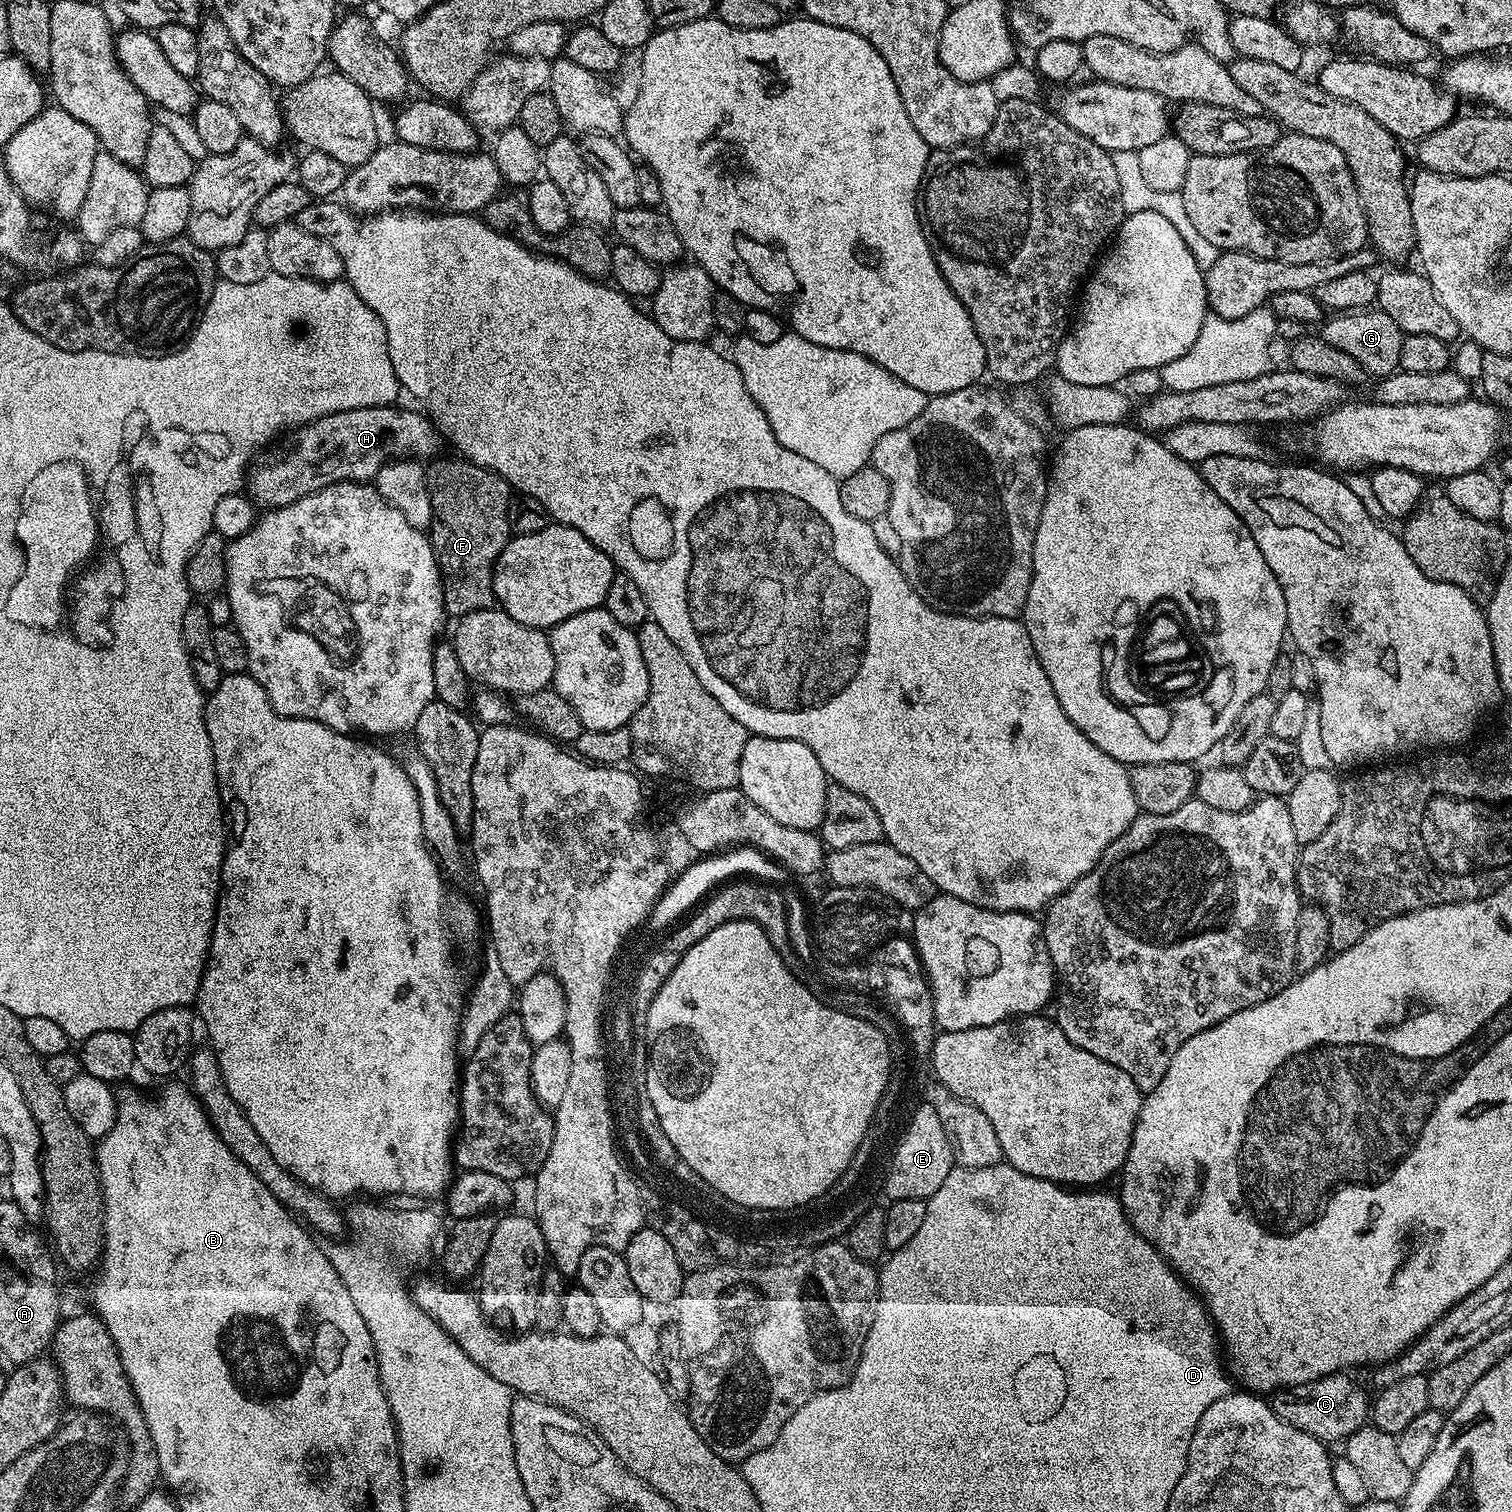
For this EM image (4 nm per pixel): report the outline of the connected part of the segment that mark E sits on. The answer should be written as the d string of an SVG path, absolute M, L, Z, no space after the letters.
M928 1102L923 1111L916 1114L912 1121L912 1128L900 1147L900 1153L894 1163L894 1171L890 1173L882 1185L883 1192L888 1194L887 1199L893 1200L922 1200L927 1201L946 1182L946 1174L954 1167L952 1158L952 1144L948 1140L946 1130L942 1130L942 1121L938 1119L938 1110L934 1110Z

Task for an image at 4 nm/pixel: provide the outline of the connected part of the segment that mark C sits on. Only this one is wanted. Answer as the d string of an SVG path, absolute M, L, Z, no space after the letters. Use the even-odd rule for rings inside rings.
M1348 1374L1323 1376L1309 1384L1299 1384L1283 1389L1271 1397L1272 1409L1290 1426L1314 1438L1343 1442L1350 1434L1365 1427L1370 1420L1370 1396L1360 1384L1355 1384Z

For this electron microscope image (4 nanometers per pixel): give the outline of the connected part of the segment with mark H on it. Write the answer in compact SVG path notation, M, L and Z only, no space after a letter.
M385 406L382 408L359 408L358 410L342 410L334 414L326 414L312 424L305 424L299 429L300 438L296 442L296 452L268 464L265 468L253 467L246 476L246 495L257 509L271 510L290 506L298 502L298 498L306 498L318 490L331 484L362 484L375 481L378 470L393 460L405 458L432 458L442 445L442 437L436 425L428 419L423 411L411 412L401 406Z

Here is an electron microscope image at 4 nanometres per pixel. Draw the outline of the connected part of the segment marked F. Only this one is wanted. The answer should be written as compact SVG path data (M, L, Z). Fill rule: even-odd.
M463 458L440 459L433 459L426 468L432 507L430 539L432 548L436 551L436 561L440 563L440 580L444 583L444 611L449 617L459 618L474 610L493 607L496 595L492 579L496 560L513 535L508 521L508 503L514 492L500 475L491 472L489 468Z

